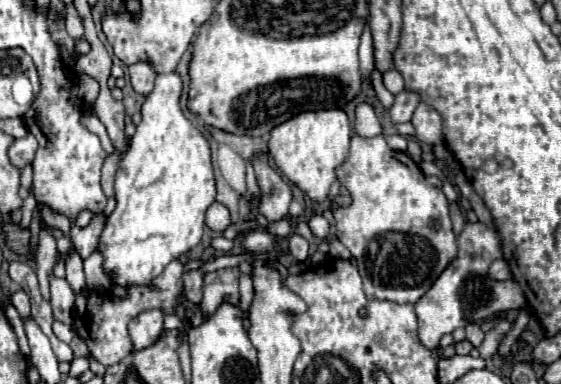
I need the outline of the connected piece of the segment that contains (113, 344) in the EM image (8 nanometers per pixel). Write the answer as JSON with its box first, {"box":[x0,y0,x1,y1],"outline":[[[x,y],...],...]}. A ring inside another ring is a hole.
{"box":[74,259,184,367],"outline":[[[174,259],[148,285],[126,287],[126,297],[114,297],[114,295],[96,293],[96,291],[78,295],[76,297],[76,313],[74,313],[74,329],[76,329],[78,337],[82,337],[82,341],[88,345],[90,355],[98,363],[110,367],[110,365],[118,363],[120,359],[124,359],[134,349],[132,339],[126,329],[130,319],[136,317],[138,313],[142,313],[146,309],[154,309],[154,307],[162,309],[164,313],[172,313],[176,307],[174,297],[182,291],[182,287],[184,287],[182,285],[182,263],[180,263],[180,259]]]}

